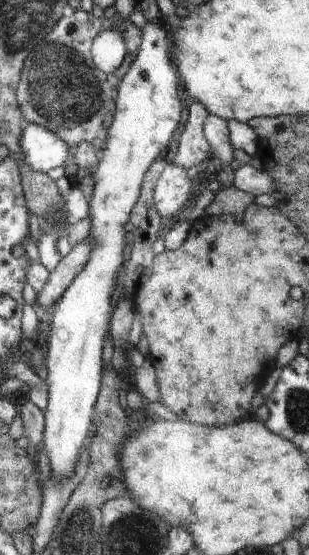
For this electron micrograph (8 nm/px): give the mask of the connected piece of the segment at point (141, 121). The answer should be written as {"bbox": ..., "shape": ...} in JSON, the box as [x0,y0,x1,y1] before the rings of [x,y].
{"bbox":[43,21,181,482],"shape":[[[146,21],[141,31],[141,44],[135,60],[131,63],[130,72],[122,77],[121,86],[118,88],[118,113],[114,124],[111,124],[109,138],[106,147],[100,150],[97,166],[93,168],[93,194],[89,202],[88,216],[91,218],[91,230],[89,230],[89,260],[83,266],[83,270],[75,276],[75,280],[61,296],[55,307],[50,311],[48,322],[51,328],[48,348],[45,349],[45,365],[43,376],[49,390],[49,401],[44,411],[44,450],[49,459],[51,478],[55,482],[65,482],[75,476],[75,471],[81,461],[81,446],[91,426],[91,414],[95,398],[99,393],[101,372],[103,371],[103,344],[109,332],[109,322],[113,322],[113,292],[117,292],[117,272],[123,265],[123,250],[125,250],[125,224],[129,222],[129,214],[135,202],[139,199],[144,175],[149,166],[155,162],[155,158],[161,154],[161,150],[169,144],[173,132],[179,126],[181,104],[177,96],[177,72],[171,62],[169,54],[169,40],[165,32],[161,32],[152,22]]]}

